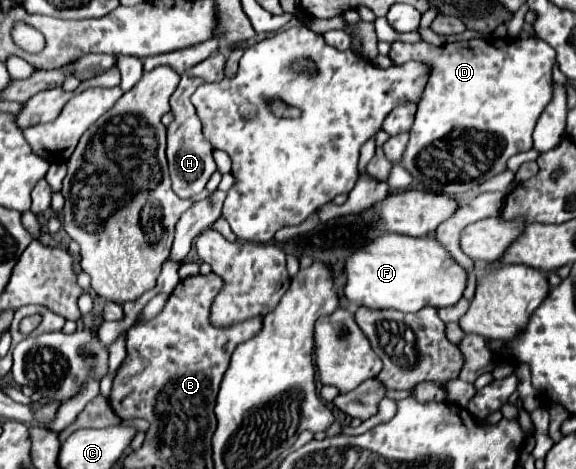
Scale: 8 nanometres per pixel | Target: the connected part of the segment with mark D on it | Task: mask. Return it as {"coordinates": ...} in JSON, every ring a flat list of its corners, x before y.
{"coordinates":[[471,39,435,47,425,41,391,43,389,57,394,65,414,60,431,63,429,83,419,99,411,139,407,143,401,165,413,175,417,185,429,187,431,193,455,197,471,189,473,183,483,183,501,171,509,157,529,151,533,147,533,129,553,97,551,67,555,63,555,49,545,41,531,39]]}

